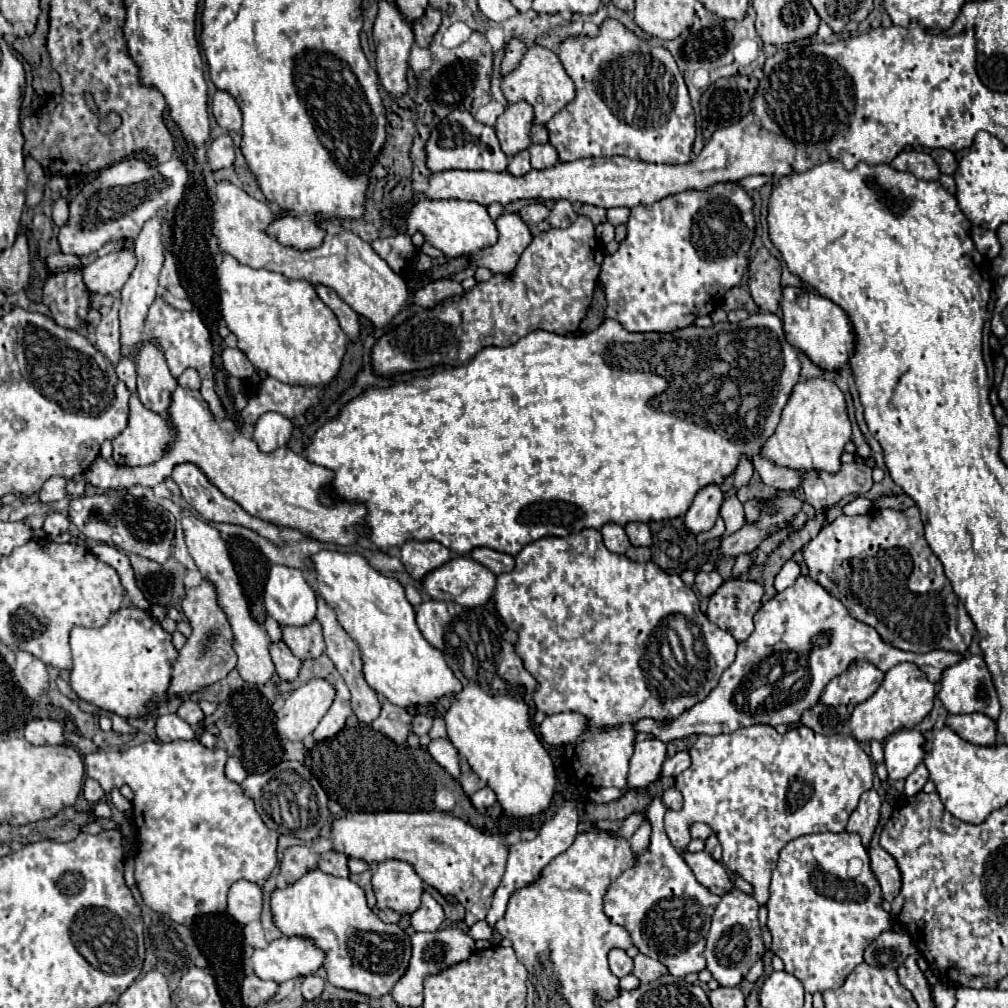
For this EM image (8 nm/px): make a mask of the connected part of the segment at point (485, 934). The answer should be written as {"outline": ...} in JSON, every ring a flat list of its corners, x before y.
{"outline":[[478,921,478,923,474,923,470,929,468,929,468,935,472,937,472,939,490,939,492,937,492,929,488,927,488,923,486,921]]}

